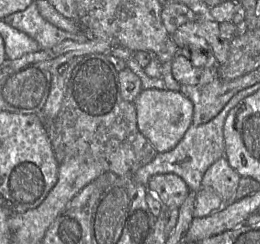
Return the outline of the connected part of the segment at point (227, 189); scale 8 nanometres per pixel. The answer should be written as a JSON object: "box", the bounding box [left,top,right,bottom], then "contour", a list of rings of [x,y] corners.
{"box":[202,156,241,203],"contour":[[[223,156],[207,169],[202,179],[202,187],[217,193],[225,203],[235,202],[234,196],[240,179],[241,176]]]}

